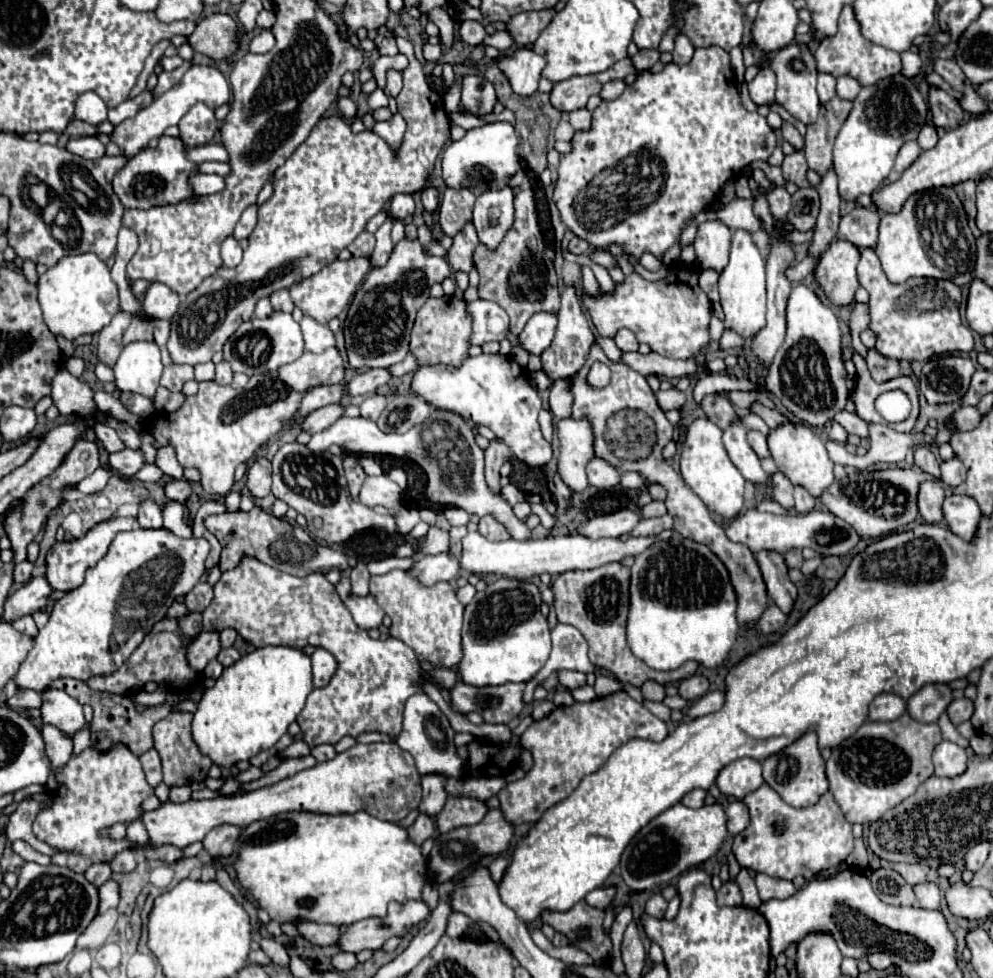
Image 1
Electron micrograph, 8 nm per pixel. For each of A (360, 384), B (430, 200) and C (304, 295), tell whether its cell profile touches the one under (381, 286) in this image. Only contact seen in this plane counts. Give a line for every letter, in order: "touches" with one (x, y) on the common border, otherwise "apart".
A: touches (377, 367)
B: apart
C: touches (356, 290)

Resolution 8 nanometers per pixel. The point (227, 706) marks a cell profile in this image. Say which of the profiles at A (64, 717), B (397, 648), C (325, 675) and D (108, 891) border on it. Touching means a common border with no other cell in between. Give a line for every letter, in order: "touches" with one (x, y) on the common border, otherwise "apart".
A: apart
B: touches (279, 645)
C: touches (311, 672)
D: apart

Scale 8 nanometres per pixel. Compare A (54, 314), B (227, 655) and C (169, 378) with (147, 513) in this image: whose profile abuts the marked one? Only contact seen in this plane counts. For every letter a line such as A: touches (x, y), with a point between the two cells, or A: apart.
A: apart
B: apart
C: apart

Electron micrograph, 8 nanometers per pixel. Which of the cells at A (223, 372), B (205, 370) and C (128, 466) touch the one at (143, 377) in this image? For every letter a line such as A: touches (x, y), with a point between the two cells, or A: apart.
A: apart
B: apart
C: apart

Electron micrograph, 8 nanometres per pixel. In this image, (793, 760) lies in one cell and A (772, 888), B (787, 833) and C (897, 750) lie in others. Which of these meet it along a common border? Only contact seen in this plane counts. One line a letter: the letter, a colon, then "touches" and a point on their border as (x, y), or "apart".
A: apart
B: touches (789, 803)
C: touches (826, 774)

